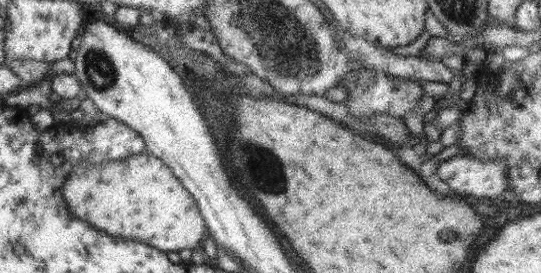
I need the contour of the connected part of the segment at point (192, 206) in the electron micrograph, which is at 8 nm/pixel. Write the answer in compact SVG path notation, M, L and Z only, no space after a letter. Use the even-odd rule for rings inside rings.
M147 151L105 163L85 161L76 164L69 174L69 180L63 184L62 194L73 216L89 222L93 228L103 230L109 236L117 236L129 241L140 240L143 244L166 253L178 252L183 248L197 250L196 246L205 237L206 224L193 196L181 185L162 160Z

